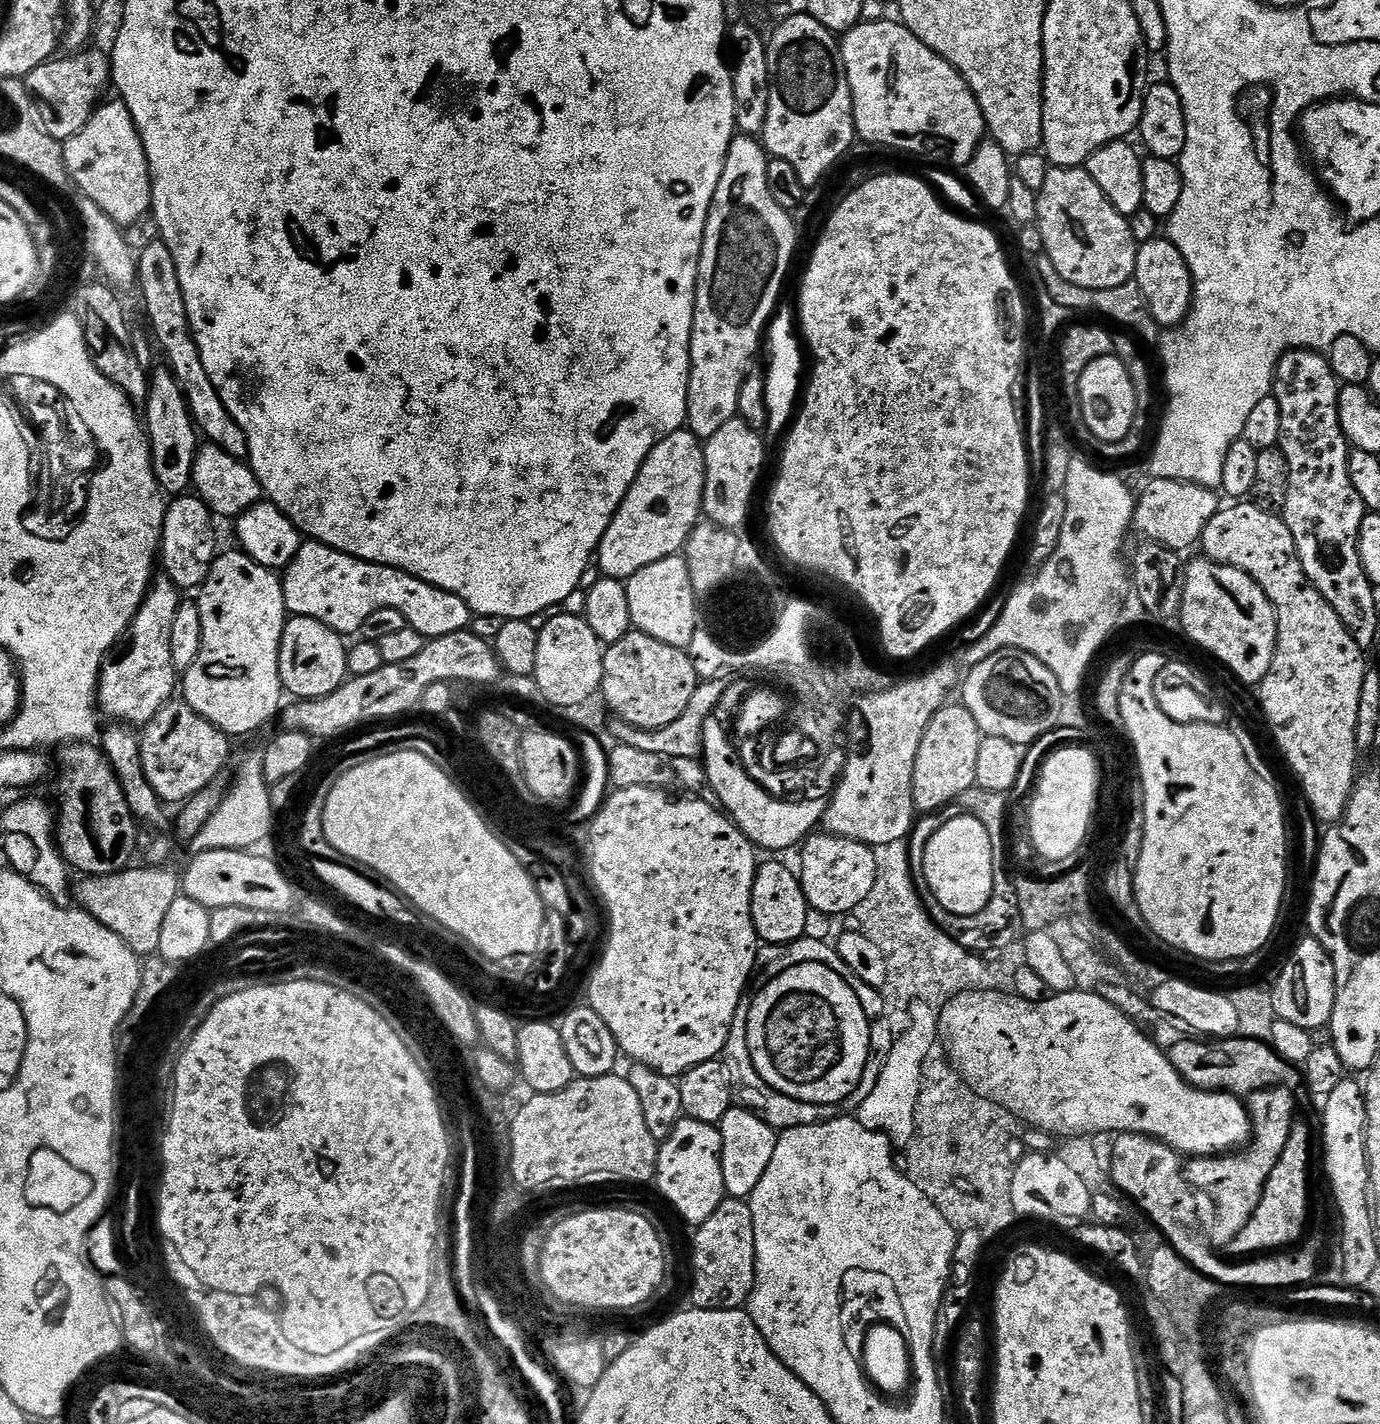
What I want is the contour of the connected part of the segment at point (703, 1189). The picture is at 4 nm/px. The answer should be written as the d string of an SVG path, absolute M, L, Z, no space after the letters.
M687 1118L674 1126L670 1138L659 1145L654 1184L672 1203L672 1208L691 1226L698 1226L718 1210L726 1198L722 1178L722 1134L719 1127Z

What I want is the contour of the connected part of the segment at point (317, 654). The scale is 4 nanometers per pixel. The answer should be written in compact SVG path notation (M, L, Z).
M292 616L285 623L278 654L278 670L285 693L296 700L317 700L341 688L349 679L348 648L344 640L341 633L314 618Z

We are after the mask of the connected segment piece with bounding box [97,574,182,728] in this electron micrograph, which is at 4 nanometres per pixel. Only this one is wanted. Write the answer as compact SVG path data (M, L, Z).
M160 574L148 585L148 592L144 596L143 604L136 611L128 631L128 644L124 654L115 660L109 659L100 671L99 686L97 688L97 707L111 721L136 728L142 728L158 714L162 706L169 703L177 693L180 680L173 658L171 657L171 630L174 627L175 615L182 602L181 591L167 574Z

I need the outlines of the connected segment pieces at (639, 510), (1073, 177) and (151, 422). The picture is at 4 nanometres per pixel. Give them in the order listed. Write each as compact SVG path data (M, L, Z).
M681 430L662 438L638 470L638 478L630 486L626 498L618 506L610 526L600 543L598 564L605 577L610 580L628 581L638 574L642 566L658 562L667 556L677 555L688 542L688 535L696 527L702 516L704 506L704 444L697 436L687 430Z
M1049 167L1046 183L1036 198L1036 224L1042 232L1043 255L1054 262L1054 270L1062 274L1066 282L1074 282L1074 286L1082 286L1086 290L1110 290L1135 277L1138 245L1128 225L1128 217L1114 210L1106 194L1102 194L1102 186L1090 178L1087 167Z
M167 366L153 367L148 378L148 401L142 406L142 420L146 425L148 447L152 449L152 472L156 475L156 482L161 493L175 498L187 493L192 488L192 464L196 461L198 451L198 429L192 422L192 415L184 397L184 391L172 369Z

